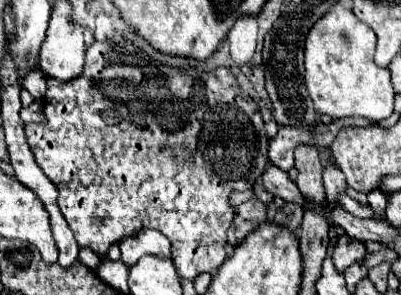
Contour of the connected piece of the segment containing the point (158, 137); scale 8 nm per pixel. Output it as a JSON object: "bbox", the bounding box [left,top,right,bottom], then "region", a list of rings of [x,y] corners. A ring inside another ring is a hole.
{"bbox":[25,41,267,279],"region":[[[93,41],[87,47],[83,75],[79,79],[71,79],[61,83],[59,79],[47,77],[47,93],[43,97],[43,113],[45,123],[29,123],[25,125],[25,137],[31,145],[35,161],[43,169],[43,173],[55,183],[59,189],[59,209],[67,219],[79,247],[89,247],[97,255],[105,255],[109,245],[121,241],[123,237],[133,237],[141,229],[157,229],[171,241],[171,261],[181,277],[195,279],[199,273],[207,271],[211,275],[217,273],[221,263],[225,261],[223,243],[227,243],[227,229],[233,221],[233,209],[229,207],[229,195],[233,191],[247,191],[253,183],[263,175],[267,167],[267,135],[263,127],[263,119],[257,103],[237,85],[235,75],[225,67],[217,67],[215,71],[201,71],[195,67],[171,67],[165,63],[155,63],[147,53],[135,51],[133,47],[117,45],[115,41]]]}

